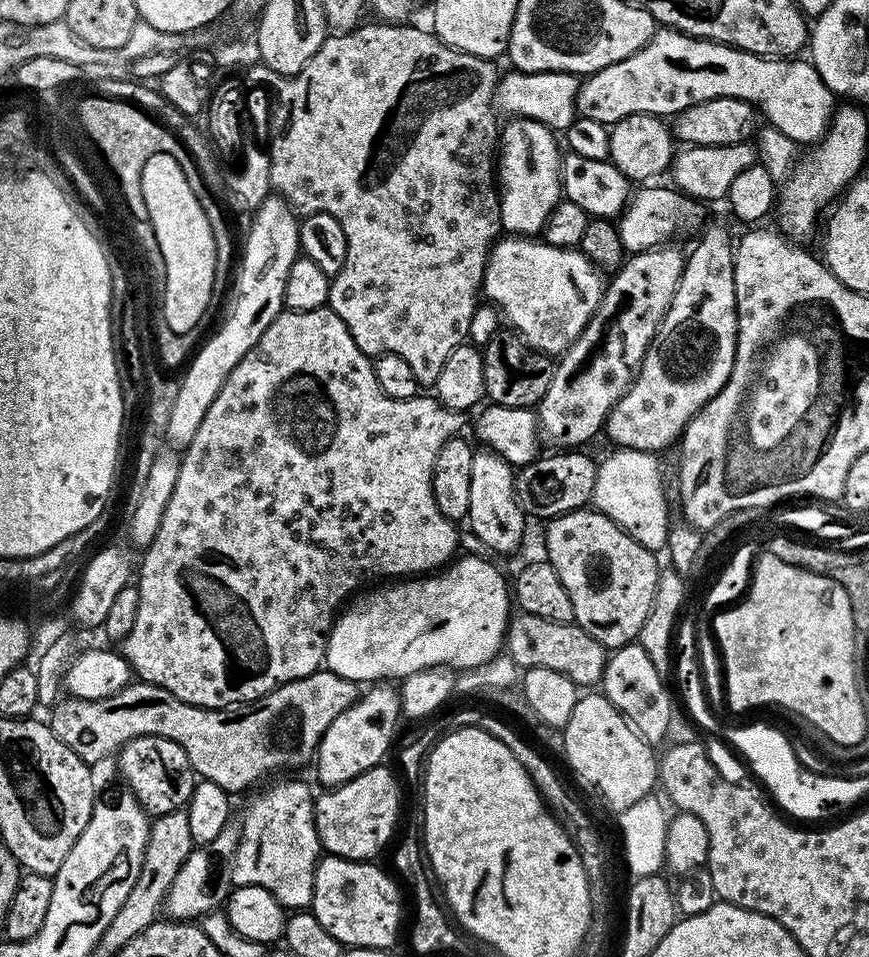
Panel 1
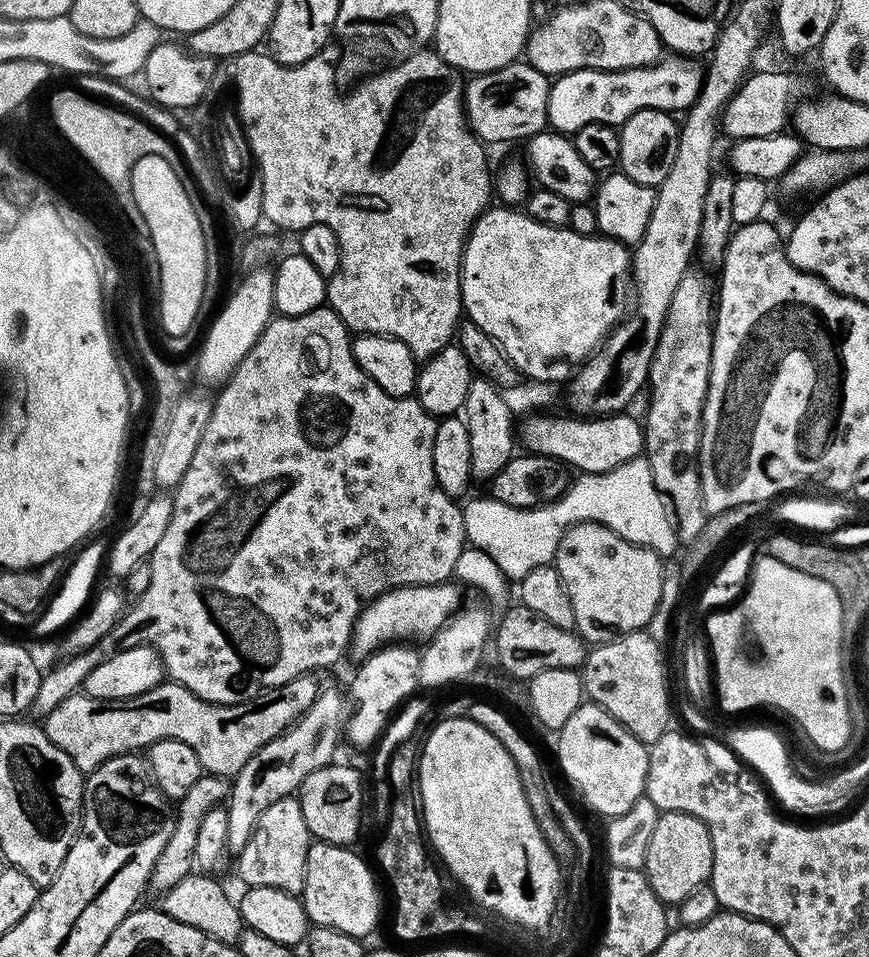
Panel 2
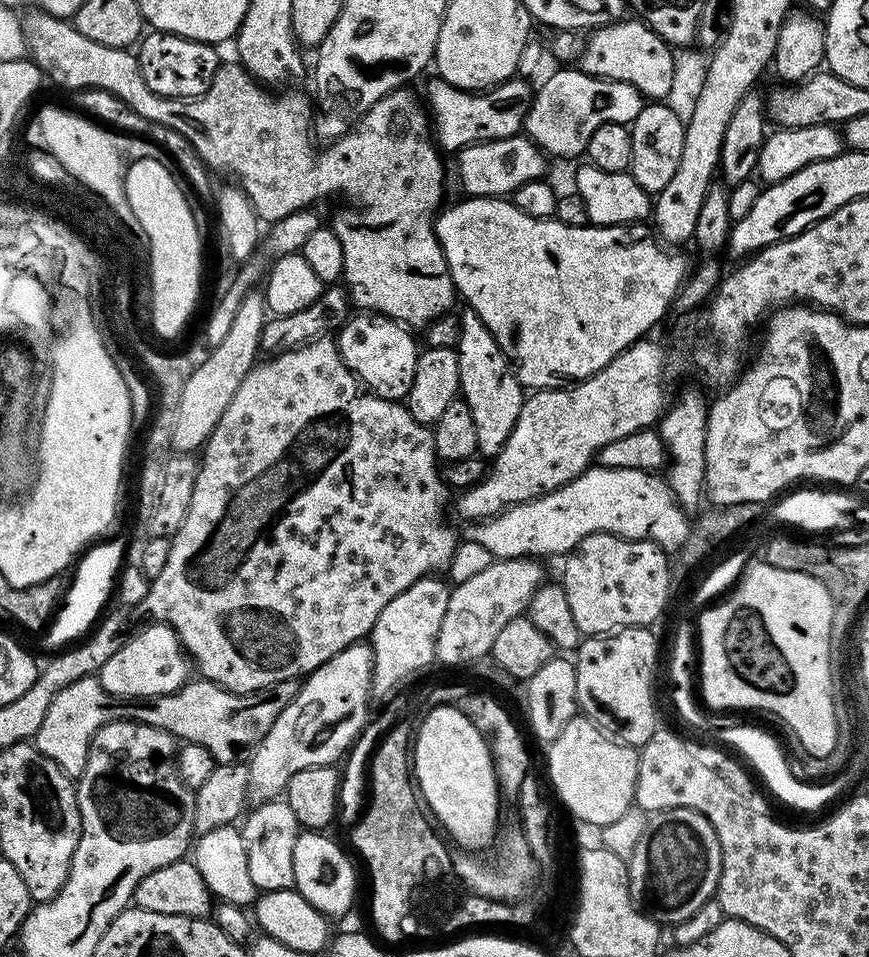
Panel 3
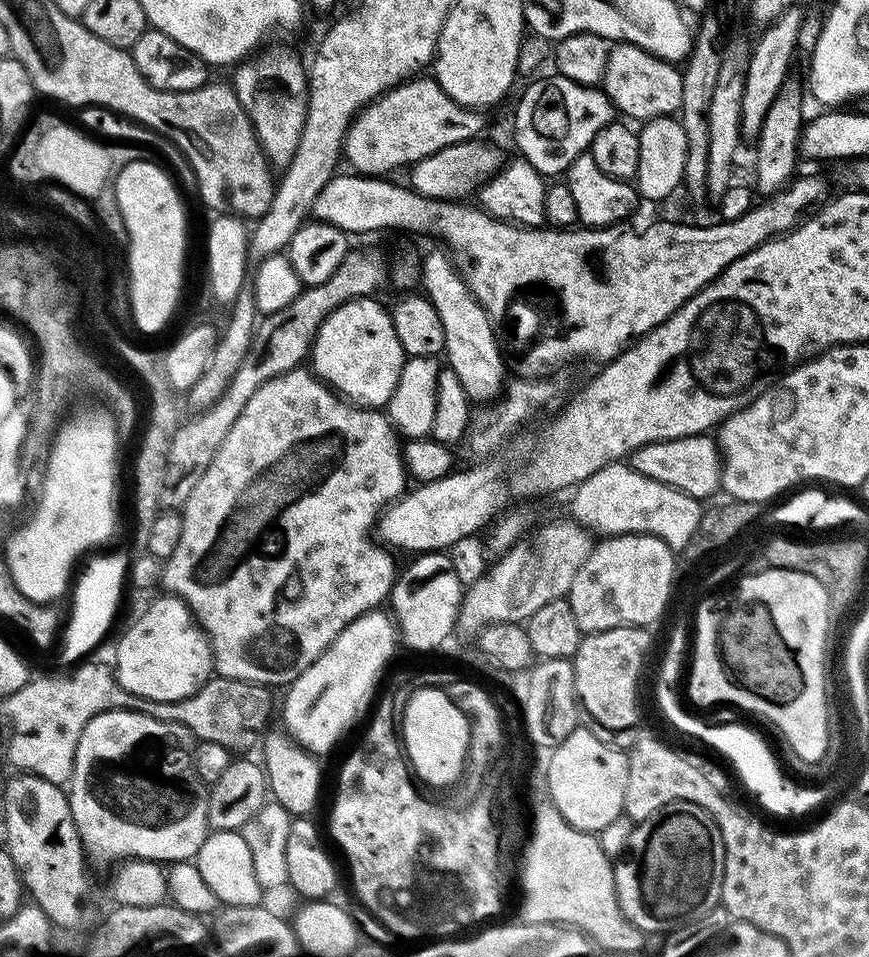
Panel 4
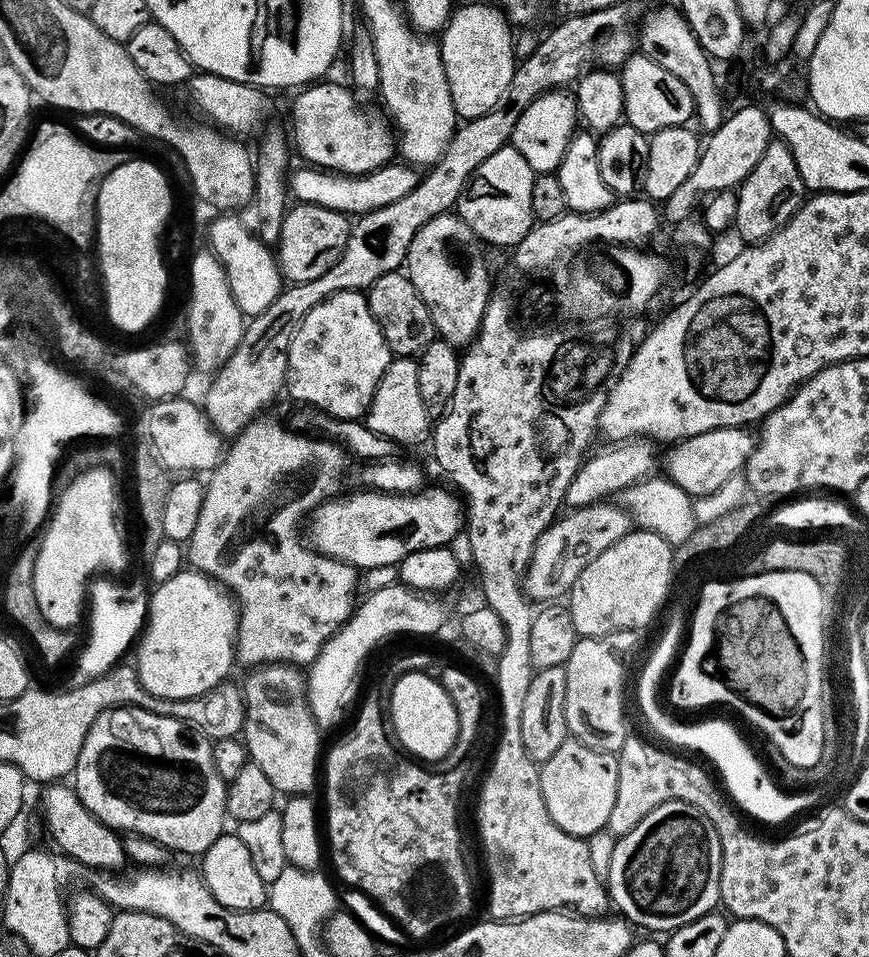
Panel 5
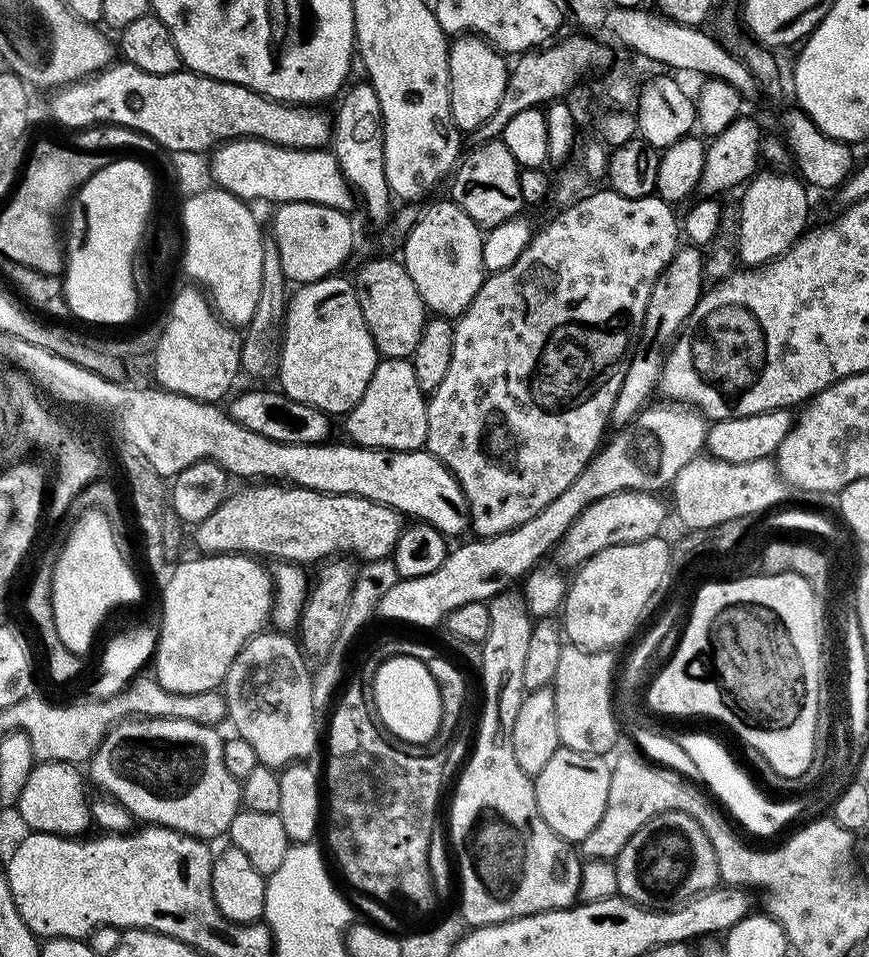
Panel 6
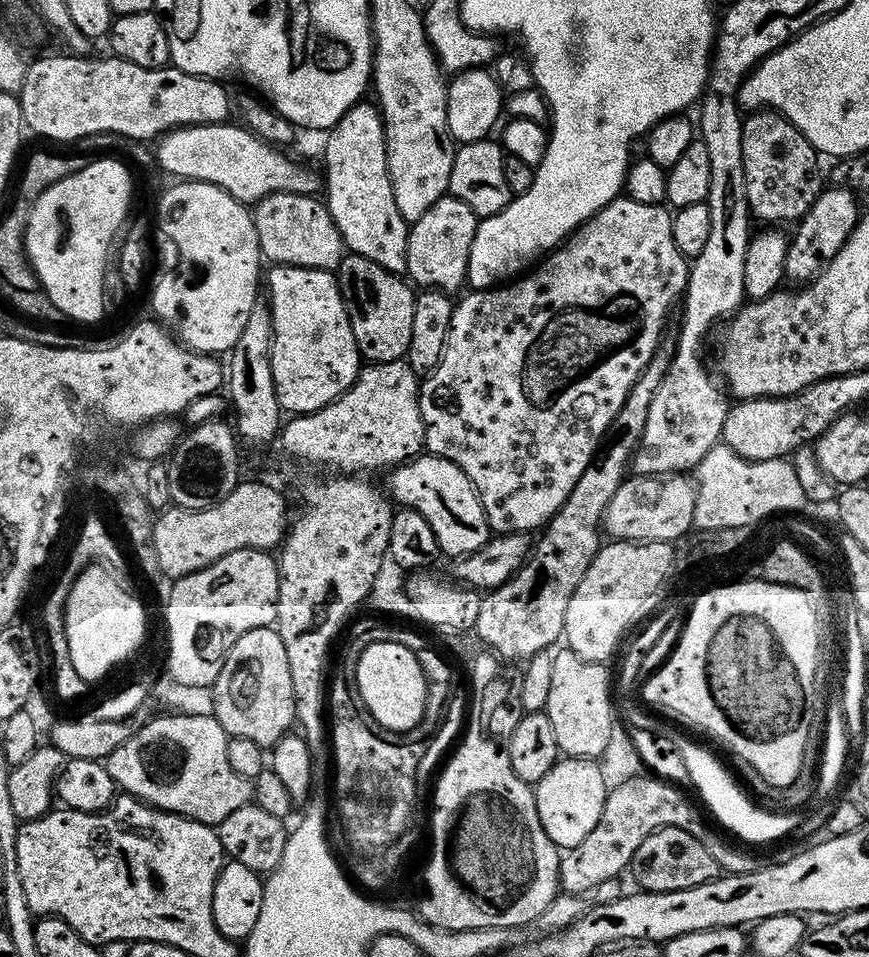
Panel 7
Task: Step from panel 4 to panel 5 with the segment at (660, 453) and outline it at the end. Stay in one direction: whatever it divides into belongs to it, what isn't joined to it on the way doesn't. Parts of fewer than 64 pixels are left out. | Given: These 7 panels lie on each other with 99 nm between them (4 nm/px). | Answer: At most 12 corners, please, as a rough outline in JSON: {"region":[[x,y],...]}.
{"region":[[747,427],[671,445],[667,479],[697,498],[741,475],[756,445]]}

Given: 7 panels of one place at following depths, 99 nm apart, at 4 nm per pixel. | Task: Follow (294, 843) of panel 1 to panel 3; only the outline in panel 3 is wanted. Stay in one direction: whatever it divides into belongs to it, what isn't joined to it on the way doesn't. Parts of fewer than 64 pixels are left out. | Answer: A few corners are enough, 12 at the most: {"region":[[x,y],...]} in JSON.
{"region":[[284,798],[257,803],[242,824],[250,882],[294,885],[302,831]]}

